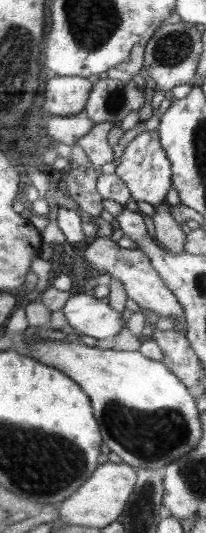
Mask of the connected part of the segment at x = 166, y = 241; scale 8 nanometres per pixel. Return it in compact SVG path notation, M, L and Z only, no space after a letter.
M164 199L160 207L154 207L155 214L152 220L155 226L156 241L162 245L170 255L184 253L184 243L186 243L186 234L182 231L176 219L170 215L170 205Z

